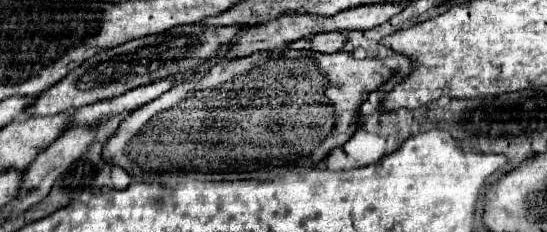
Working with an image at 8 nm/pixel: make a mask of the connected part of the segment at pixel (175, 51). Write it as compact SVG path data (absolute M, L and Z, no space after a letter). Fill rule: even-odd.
M188 24L188 26L176 26L162 34L136 38L122 46L102 50L94 58L88 58L88 62L84 62L80 70L68 74L64 82L58 82L50 90L42 92L40 102L36 102L36 106L32 106L28 114L58 114L60 110L72 110L72 108L86 106L90 102L116 98L138 86L146 86L162 78L172 78L176 74L182 74L184 70L186 72L194 70L198 60L218 54L220 48L230 40L234 40L240 30L244 30L244 26L240 24L238 26Z

